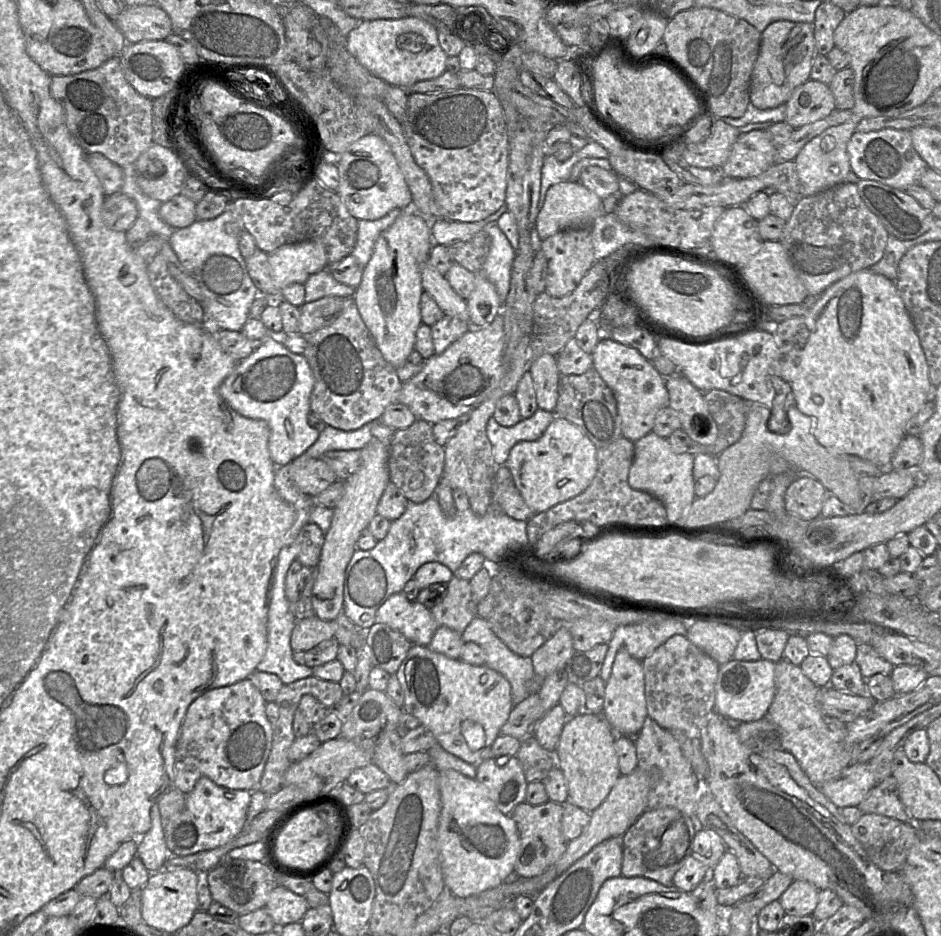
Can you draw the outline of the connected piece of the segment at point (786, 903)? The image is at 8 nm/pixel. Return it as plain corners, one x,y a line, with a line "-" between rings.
794,880
781,895
779,902
787,914
809,916
818,904
819,892
818,888
807,881

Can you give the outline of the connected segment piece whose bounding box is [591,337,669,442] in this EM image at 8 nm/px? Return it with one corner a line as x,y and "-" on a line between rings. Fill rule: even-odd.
608,337
601,338
591,356
593,368
612,390
616,399
622,437
636,442
652,432
657,413
669,405
665,378
637,349

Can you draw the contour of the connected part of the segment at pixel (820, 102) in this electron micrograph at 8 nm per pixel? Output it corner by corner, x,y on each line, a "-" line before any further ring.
809,79
786,102
785,122
797,129
828,117
834,109
835,99
829,85

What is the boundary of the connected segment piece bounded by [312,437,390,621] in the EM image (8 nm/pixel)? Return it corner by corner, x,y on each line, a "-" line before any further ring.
372,438
361,449
359,468
344,480
344,492
333,508
334,514
331,525
325,533
318,564
318,574
312,590
312,607
314,614
321,620
334,621
343,612
343,592
345,571
356,548
356,543
362,530
368,527
372,518
377,514
376,508
390,482
388,471
389,444

